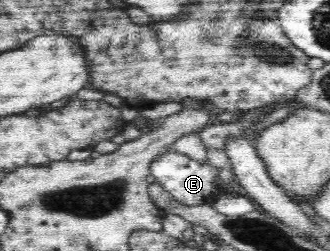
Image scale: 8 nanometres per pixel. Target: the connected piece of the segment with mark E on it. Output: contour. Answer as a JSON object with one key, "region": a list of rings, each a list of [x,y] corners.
{"region":[[[167,153],[155,158],[150,165],[150,174],[155,178],[164,190],[189,207],[211,203],[220,192],[221,185],[217,182],[217,176],[221,169],[214,167],[210,162],[199,162],[181,153]]]}

